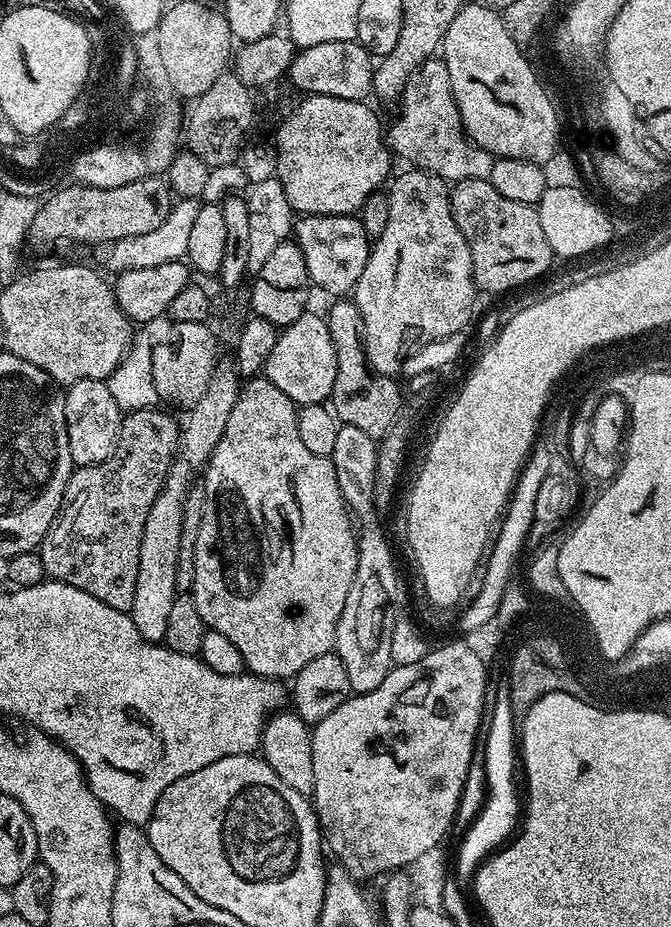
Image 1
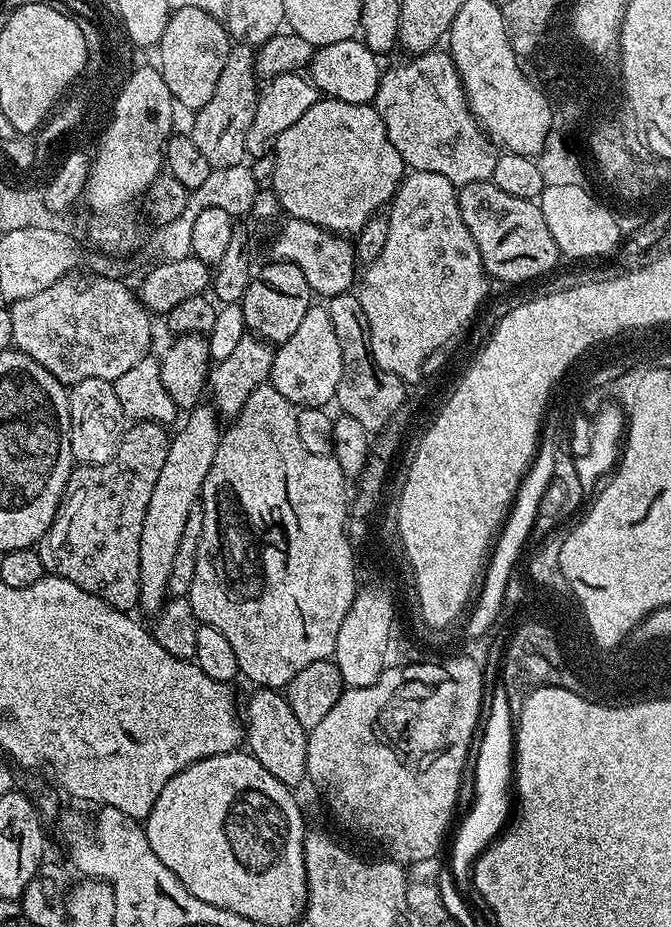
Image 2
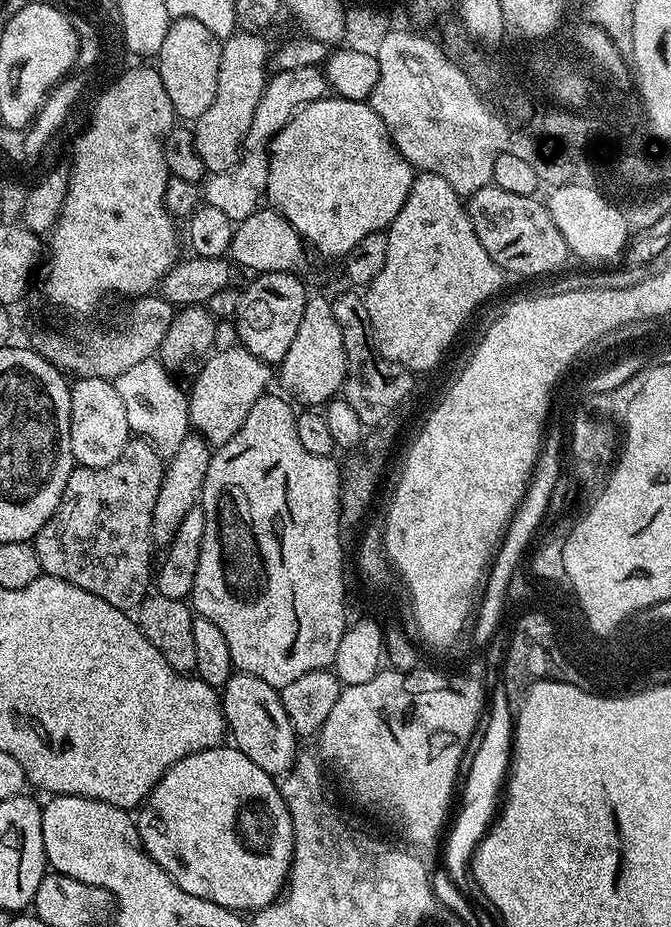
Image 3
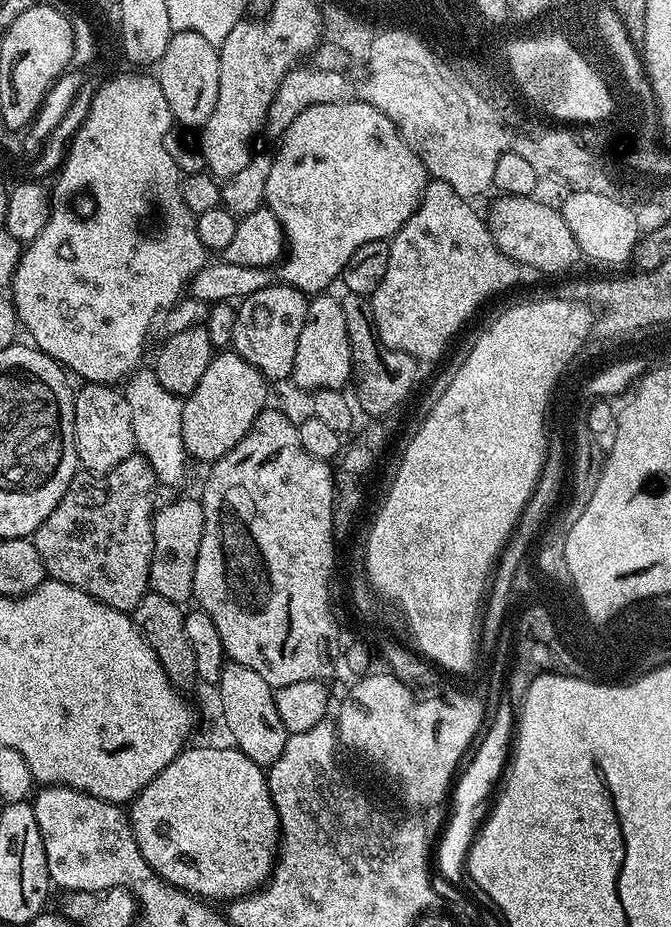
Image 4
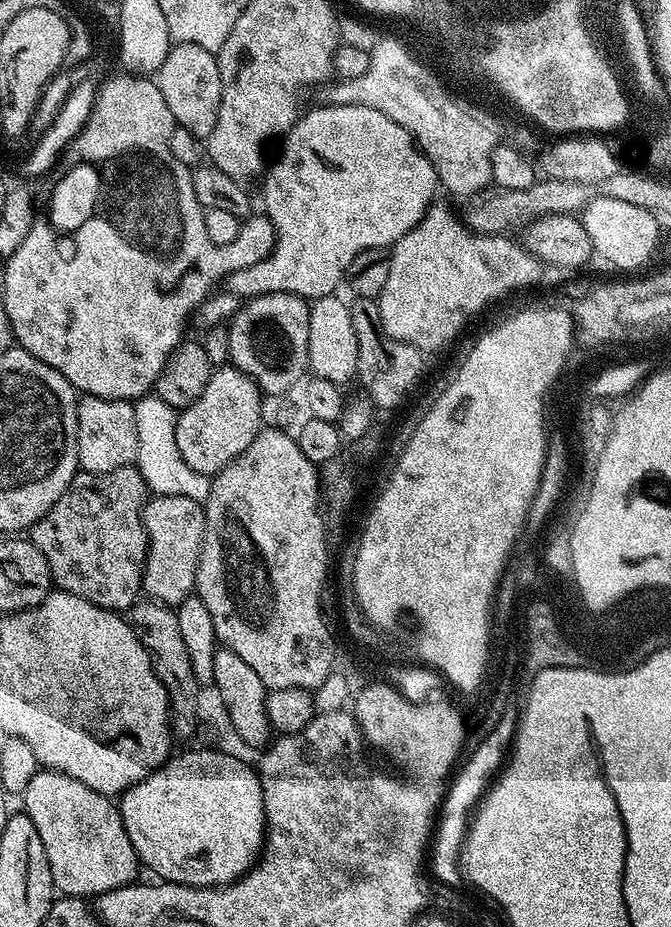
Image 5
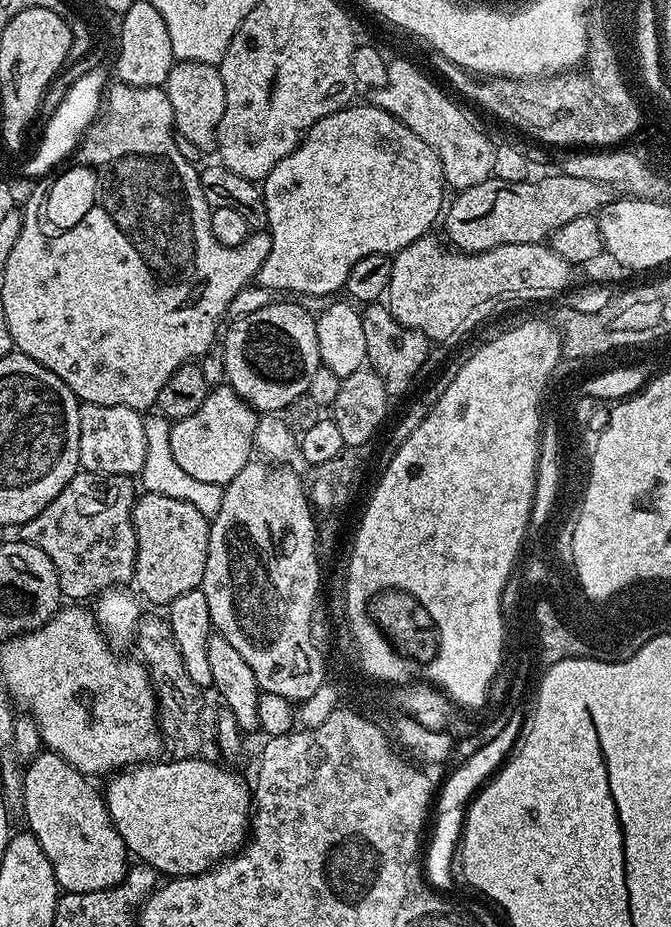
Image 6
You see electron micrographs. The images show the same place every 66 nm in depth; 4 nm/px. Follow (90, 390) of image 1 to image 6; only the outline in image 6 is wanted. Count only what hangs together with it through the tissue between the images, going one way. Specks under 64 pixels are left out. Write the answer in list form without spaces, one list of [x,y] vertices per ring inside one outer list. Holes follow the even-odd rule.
[[[81,403],[78,418],[78,454],[81,469],[86,472],[101,472],[104,476],[139,477],[147,448],[143,430],[144,419],[135,408]]]

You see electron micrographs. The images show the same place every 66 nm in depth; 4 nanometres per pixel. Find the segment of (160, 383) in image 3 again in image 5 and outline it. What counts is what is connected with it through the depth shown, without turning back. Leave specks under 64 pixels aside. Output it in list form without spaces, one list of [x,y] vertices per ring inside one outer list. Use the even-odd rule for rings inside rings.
[[[155,394],[141,396],[133,408],[139,444],[135,467],[142,474],[149,491],[158,496],[190,497],[200,503],[207,501],[212,489],[211,477],[191,470],[178,451],[177,411]]]

